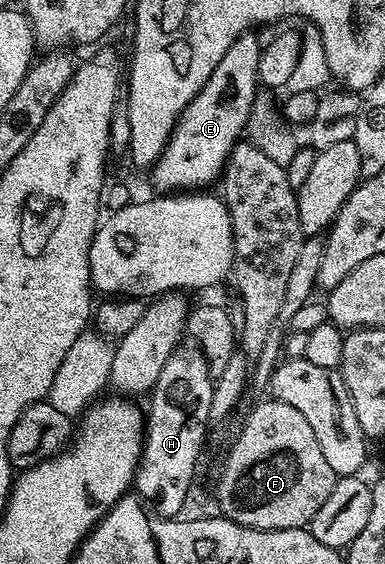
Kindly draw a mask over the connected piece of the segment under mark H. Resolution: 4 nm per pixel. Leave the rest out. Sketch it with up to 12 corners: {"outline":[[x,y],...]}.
{"outline":[[200,347],[172,351],[146,404],[134,492],[161,516],[188,500],[210,431]]}

